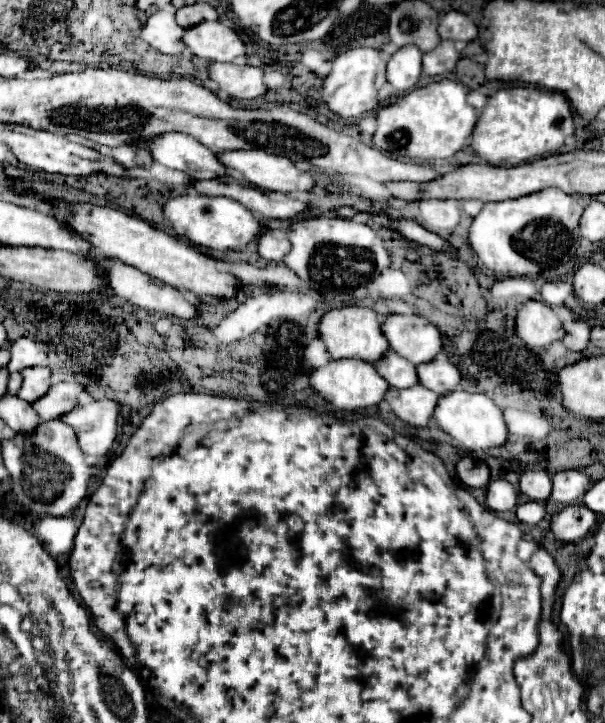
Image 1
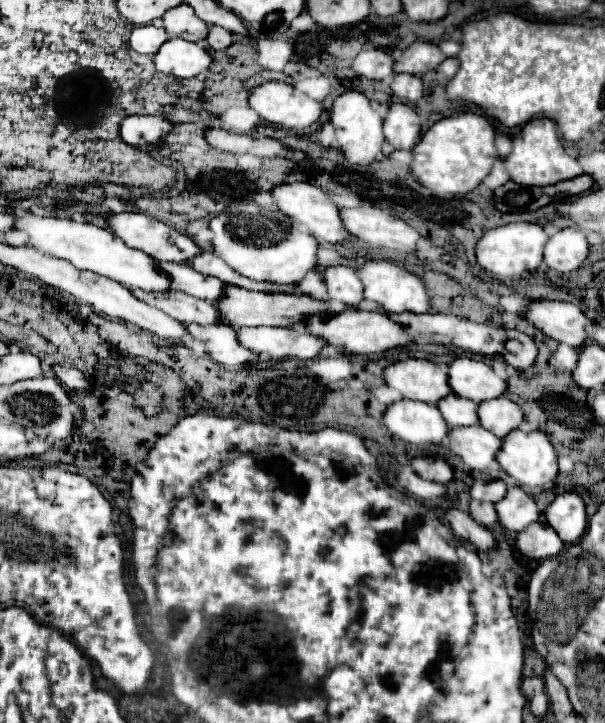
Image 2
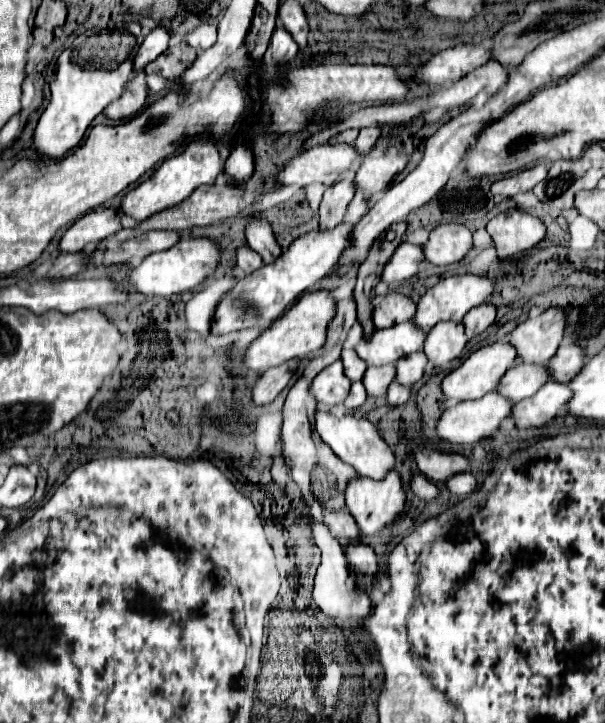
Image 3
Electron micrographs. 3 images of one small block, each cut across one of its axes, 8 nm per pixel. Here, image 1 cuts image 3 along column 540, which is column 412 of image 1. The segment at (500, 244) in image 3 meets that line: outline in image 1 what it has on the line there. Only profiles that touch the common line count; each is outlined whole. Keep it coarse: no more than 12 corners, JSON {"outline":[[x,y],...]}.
{"outline":[[412,220],[398,222],[404,238],[434,250],[452,250],[438,234],[424,230]]}

